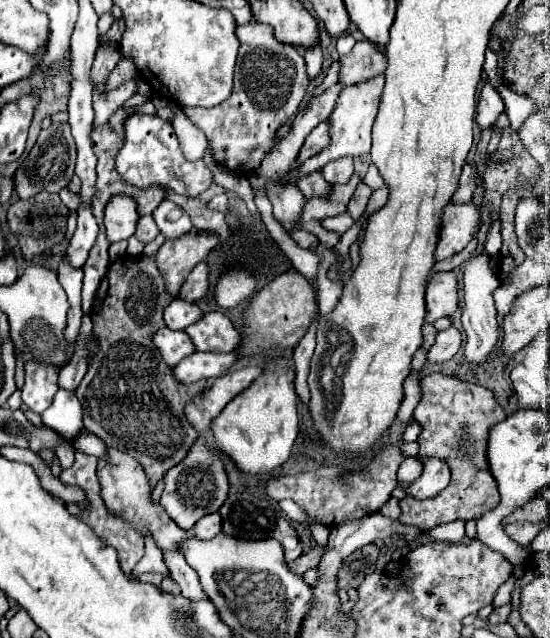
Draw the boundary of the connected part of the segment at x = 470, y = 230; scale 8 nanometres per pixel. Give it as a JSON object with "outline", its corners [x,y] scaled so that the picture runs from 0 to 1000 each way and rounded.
{"outline":[[[816,318],[805,331],[805,353],[798,384],[791,390],[795,409],[813,406],[849,387],[875,356],[875,324],[867,318]]]}

